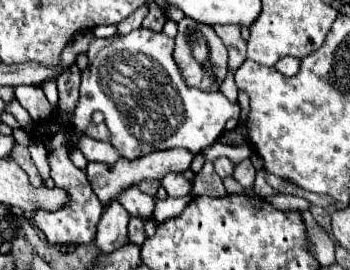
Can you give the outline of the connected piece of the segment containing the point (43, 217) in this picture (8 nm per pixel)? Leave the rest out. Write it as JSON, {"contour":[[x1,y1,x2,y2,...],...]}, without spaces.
{"contour":[[43,121,35,127,35,139,45,145,47,149,47,161,51,169,51,179,55,187,61,187,69,195,69,203,65,203,59,211,47,211,47,209,37,209,33,215,33,221,37,227,45,233,49,243,53,245,89,245,95,239,97,223,103,213,103,205,99,199,95,199,95,193,91,191,85,171,77,169,71,161,69,153,69,127,59,123,59,121]]}

